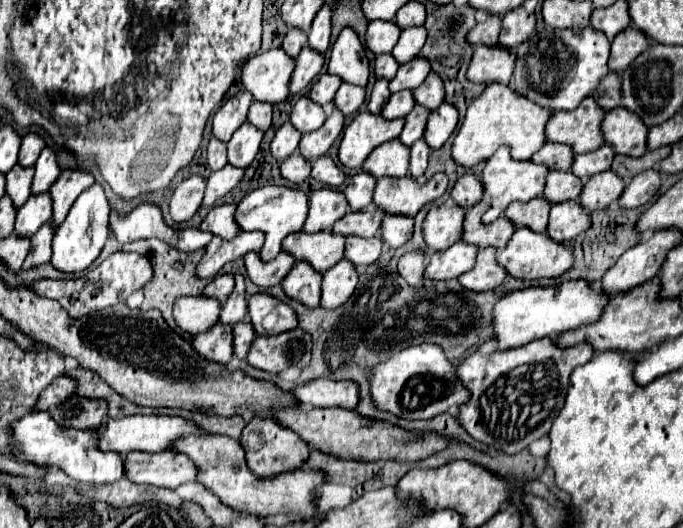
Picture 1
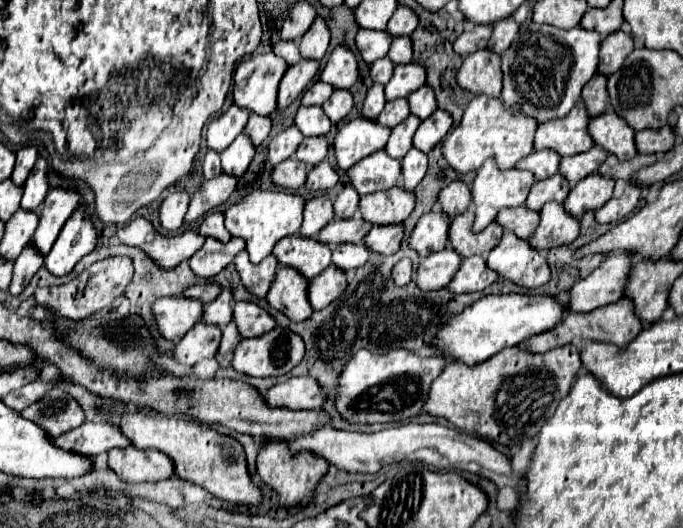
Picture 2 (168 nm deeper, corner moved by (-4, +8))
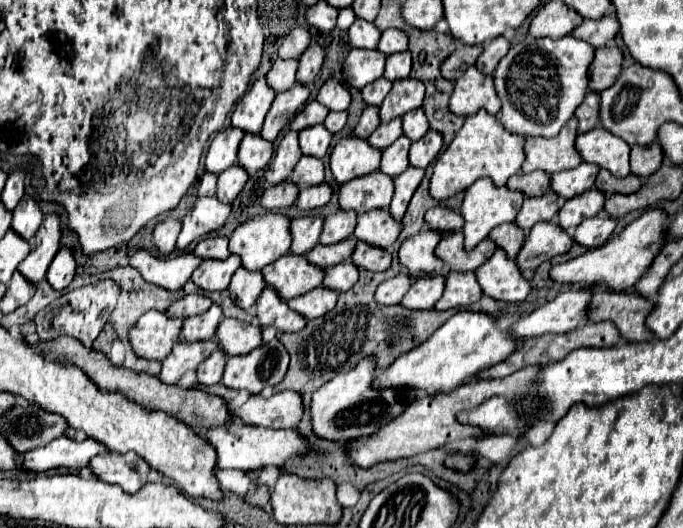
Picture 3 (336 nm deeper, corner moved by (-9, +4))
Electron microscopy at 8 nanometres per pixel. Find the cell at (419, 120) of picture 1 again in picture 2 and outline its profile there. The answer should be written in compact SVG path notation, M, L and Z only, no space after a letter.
M410 114L402 124L398 124L392 134L390 134L390 140L386 144L386 152L390 156L394 156L396 160L400 160L410 148L412 148L412 138L414 138L414 132L416 128L420 126L420 120L418 116Z

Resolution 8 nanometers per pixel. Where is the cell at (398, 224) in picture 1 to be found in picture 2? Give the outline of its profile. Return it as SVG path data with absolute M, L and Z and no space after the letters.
M384 224L384 226L372 226L366 246L382 252L382 254L394 254L400 250L404 238L404 224Z

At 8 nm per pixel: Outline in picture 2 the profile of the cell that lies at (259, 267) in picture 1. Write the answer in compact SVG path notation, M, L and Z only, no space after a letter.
M242 250L238 252L238 256L234 258L234 264L236 264L236 270L244 282L244 286L256 294L258 298L264 298L270 290L270 284L276 276L276 270L278 270L278 260L274 260L274 256L270 254L266 260L262 260L260 264L252 264L250 258L248 258L248 252Z

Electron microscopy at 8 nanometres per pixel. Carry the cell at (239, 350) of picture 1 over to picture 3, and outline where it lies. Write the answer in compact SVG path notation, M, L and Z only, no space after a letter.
M215 350L199 368L197 368L197 382L201 386L213 386L223 378L223 364L227 362L227 358L223 356L223 352Z

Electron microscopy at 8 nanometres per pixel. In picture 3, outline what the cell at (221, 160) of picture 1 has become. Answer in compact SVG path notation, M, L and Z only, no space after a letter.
M203 174L201 182L199 182L197 196L215 196L215 184L217 184L217 178L215 178L215 176Z

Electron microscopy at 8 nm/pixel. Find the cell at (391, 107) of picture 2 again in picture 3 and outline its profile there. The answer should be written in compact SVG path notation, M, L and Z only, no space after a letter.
M391 120L391 124L381 124L371 136L369 136L369 144L373 148L379 148L379 150L385 150L389 148L399 136L401 136L401 128L399 128L401 120Z

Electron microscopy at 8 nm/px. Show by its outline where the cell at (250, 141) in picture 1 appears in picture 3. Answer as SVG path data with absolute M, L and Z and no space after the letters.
M239 164L231 166L227 172L221 172L217 178L217 198L223 200L225 204L231 204L237 194L243 190L245 182L247 182L247 172L241 172L243 168L239 168Z

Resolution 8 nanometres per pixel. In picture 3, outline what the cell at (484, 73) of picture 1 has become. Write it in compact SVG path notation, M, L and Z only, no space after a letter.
M471 66L467 72L463 72L463 76L459 76L459 80L455 80L449 112L455 116L473 116L481 108L497 116L501 104L493 88L493 78L483 76L475 66Z

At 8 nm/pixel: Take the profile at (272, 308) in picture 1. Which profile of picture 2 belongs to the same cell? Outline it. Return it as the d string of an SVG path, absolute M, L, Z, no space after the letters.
M240 300L234 306L234 322L238 324L238 330L244 338L262 336L264 332L270 332L276 326L276 318L260 308L254 302Z

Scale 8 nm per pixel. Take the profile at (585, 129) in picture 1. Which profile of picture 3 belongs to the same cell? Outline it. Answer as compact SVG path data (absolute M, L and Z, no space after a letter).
M569 120L555 138L525 138L523 152L525 162L521 166L523 174L543 170L547 174L571 170L579 166L579 152L575 152L577 120Z

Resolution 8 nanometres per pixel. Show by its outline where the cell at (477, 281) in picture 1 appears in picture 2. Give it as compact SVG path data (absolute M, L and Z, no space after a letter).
M470 256L470 258L464 258L460 270L456 272L456 276L448 286L452 292L458 292L458 294L480 292L490 284L494 284L498 278L500 278L498 272L492 272L486 266L484 256Z

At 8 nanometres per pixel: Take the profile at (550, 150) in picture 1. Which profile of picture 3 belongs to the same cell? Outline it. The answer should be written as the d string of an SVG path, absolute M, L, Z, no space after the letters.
M531 172L527 176L515 174L515 176L509 178L507 188L523 192L527 198L531 198L531 196L543 196L549 190L549 178L551 176L547 176L545 172Z

